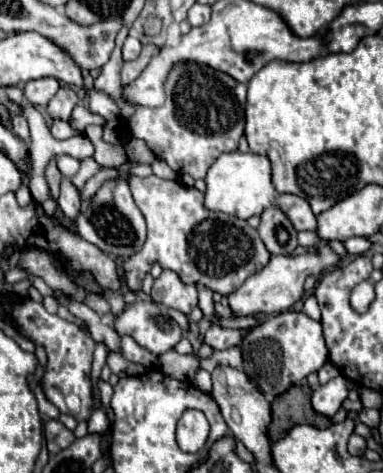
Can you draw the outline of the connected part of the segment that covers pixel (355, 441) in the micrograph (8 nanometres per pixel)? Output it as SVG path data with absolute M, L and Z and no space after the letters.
M353 433L353 435L349 437L349 453L353 453L353 455L363 455L365 449L367 449L367 441L365 441L363 437L359 437L359 435Z

